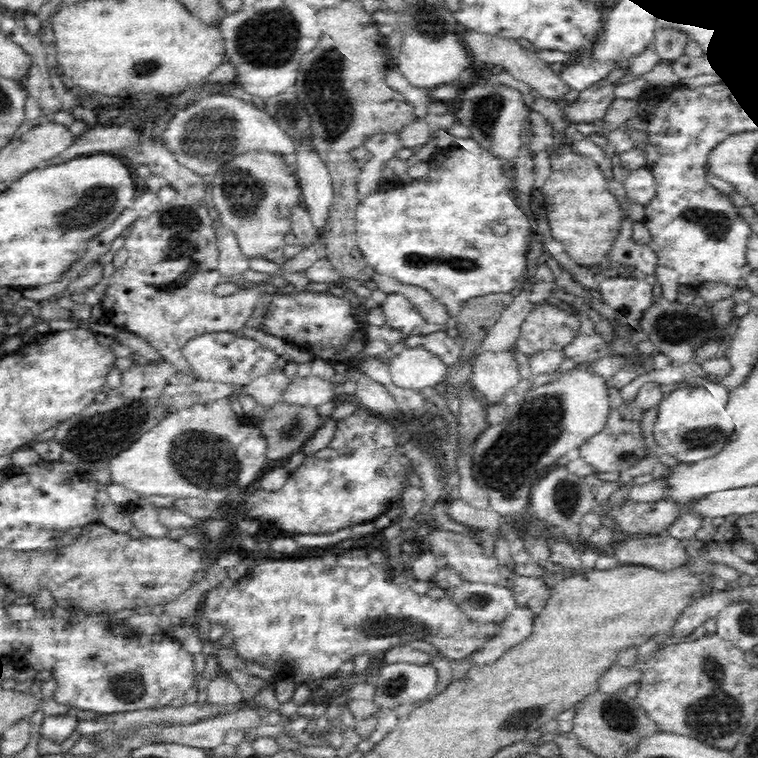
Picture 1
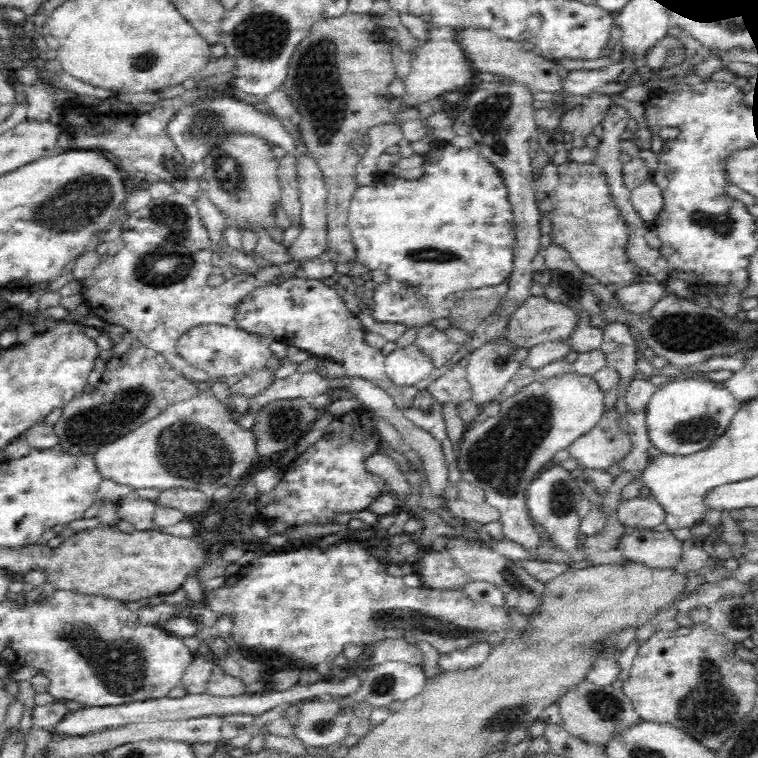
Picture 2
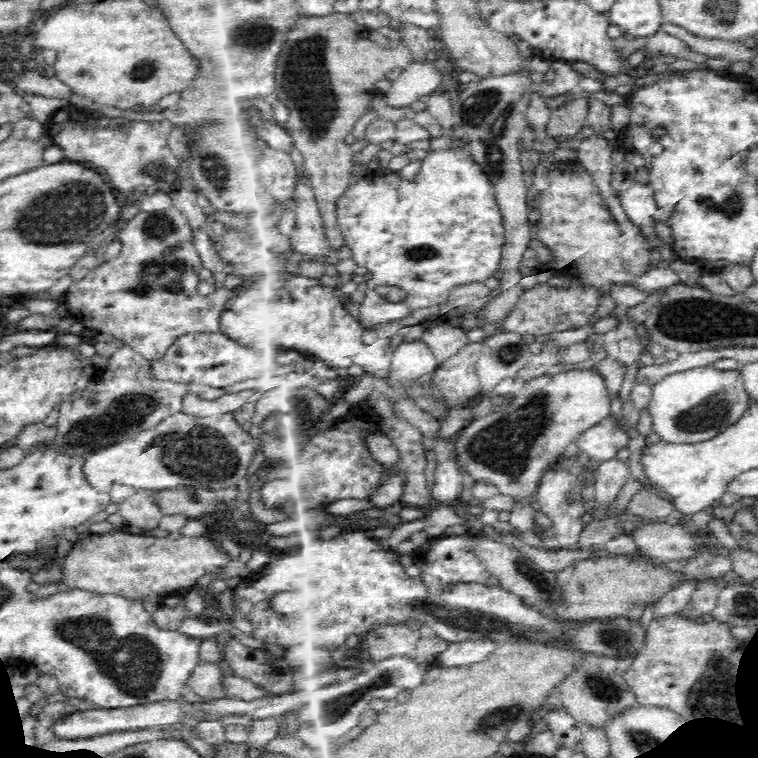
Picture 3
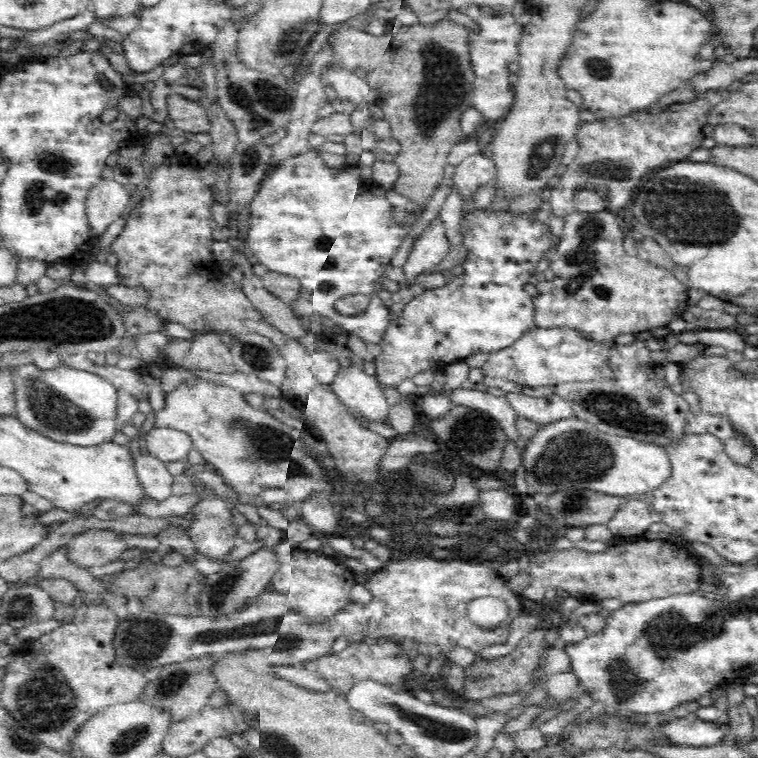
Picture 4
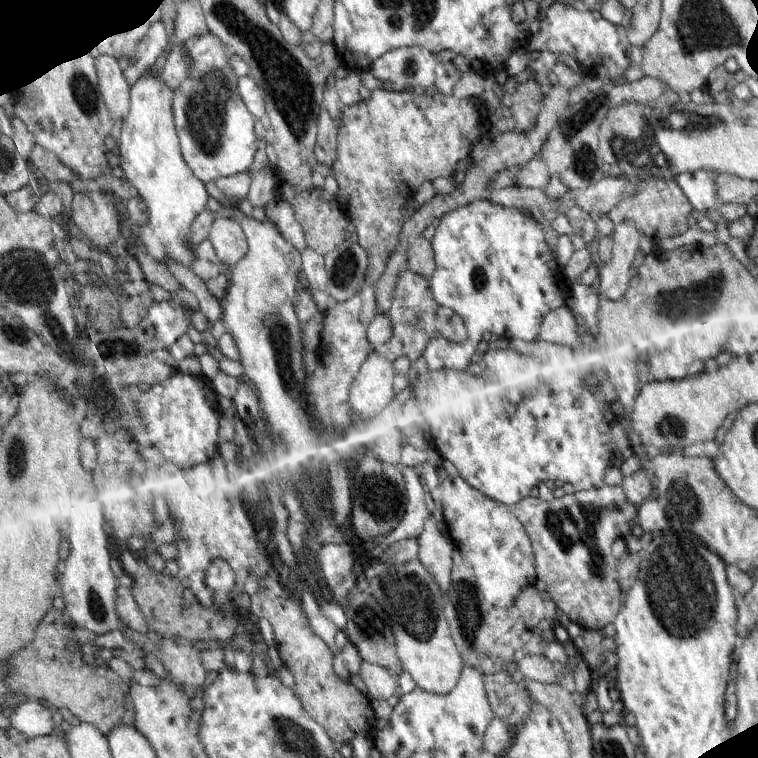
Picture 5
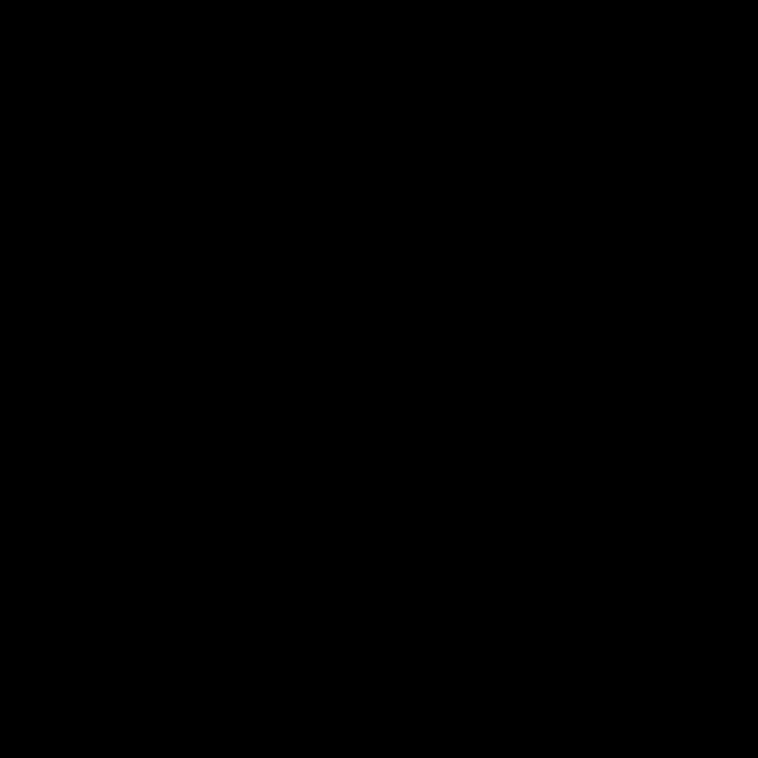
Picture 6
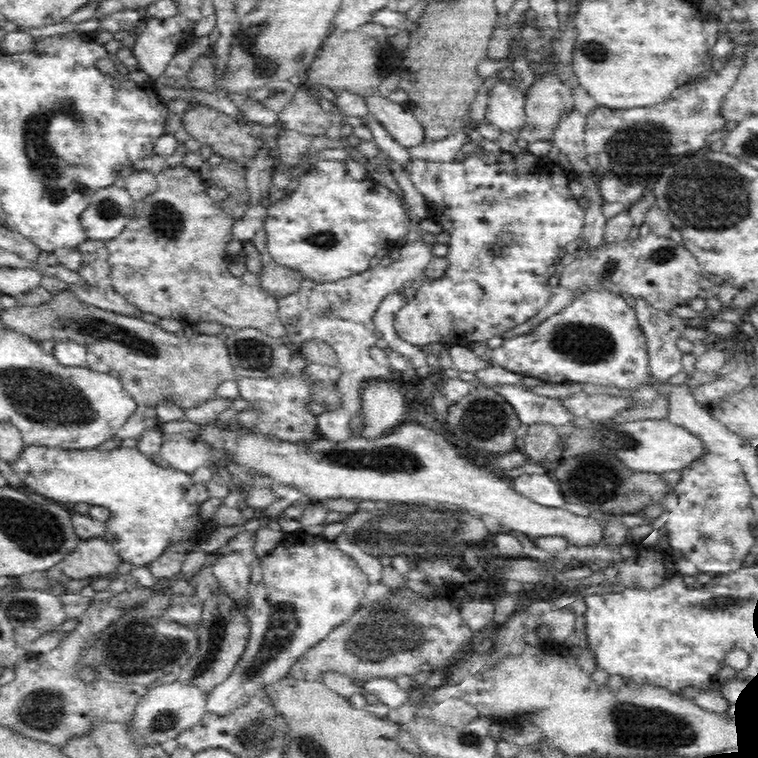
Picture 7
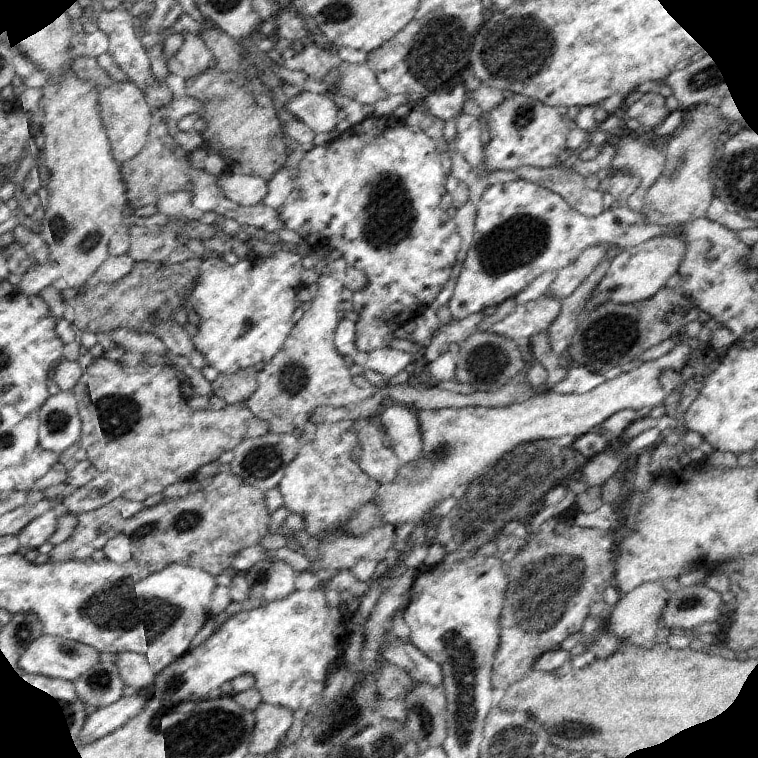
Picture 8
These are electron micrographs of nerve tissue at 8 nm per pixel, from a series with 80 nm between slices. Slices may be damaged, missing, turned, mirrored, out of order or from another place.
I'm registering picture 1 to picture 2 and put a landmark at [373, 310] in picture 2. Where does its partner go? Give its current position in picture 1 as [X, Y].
[380, 316]

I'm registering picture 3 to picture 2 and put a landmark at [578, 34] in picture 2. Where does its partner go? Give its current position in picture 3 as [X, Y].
[569, 32]

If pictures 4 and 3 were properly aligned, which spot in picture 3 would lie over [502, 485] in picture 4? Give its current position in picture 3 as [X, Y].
[263, 478]

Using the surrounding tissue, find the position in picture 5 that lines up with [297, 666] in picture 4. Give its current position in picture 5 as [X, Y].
[97, 427]

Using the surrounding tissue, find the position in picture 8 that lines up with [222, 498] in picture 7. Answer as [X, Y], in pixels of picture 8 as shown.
[333, 592]

